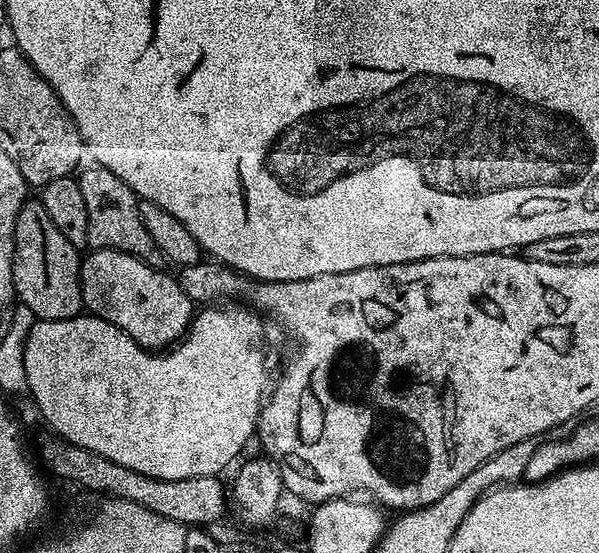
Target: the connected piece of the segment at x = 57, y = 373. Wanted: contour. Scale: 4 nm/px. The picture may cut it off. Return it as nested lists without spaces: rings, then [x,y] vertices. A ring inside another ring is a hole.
[[[227,306],[204,307],[207,309],[200,316],[198,313],[194,317],[191,327],[178,346],[172,347],[162,354],[143,348],[136,340],[129,338],[129,334],[125,334],[120,328],[99,316],[80,314],[74,316],[72,320],[36,319],[25,342],[27,392],[35,399],[35,404],[39,407],[44,422],[55,431],[52,433],[56,437],[81,446],[85,450],[93,450],[93,454],[101,454],[113,462],[121,462],[121,466],[129,466],[129,470],[137,470],[137,474],[149,474],[149,478],[161,478],[162,480],[219,476],[242,454],[243,447],[256,435],[259,415],[263,413],[264,403],[273,387],[273,377],[277,372],[274,358],[263,349],[263,320],[259,317],[262,315],[250,307],[247,307],[248,309],[223,307]]]

